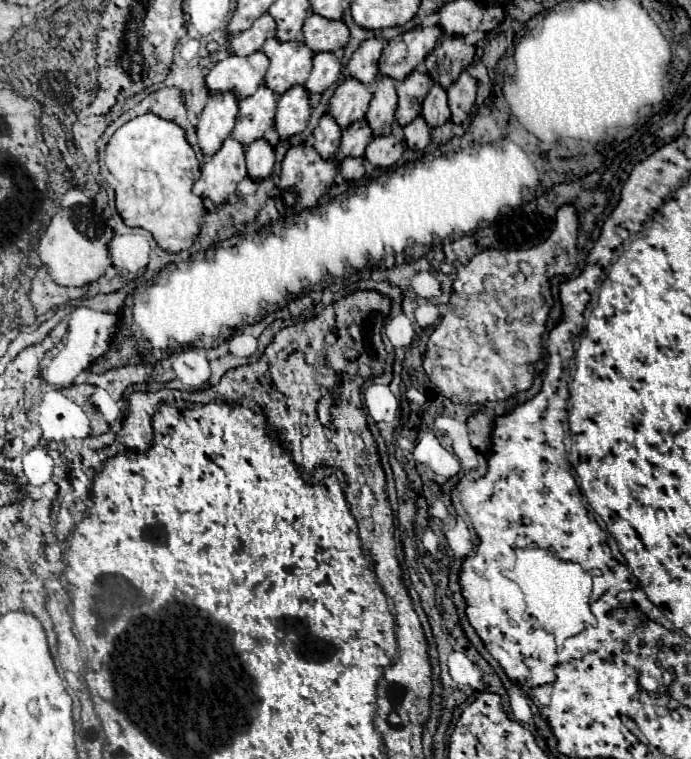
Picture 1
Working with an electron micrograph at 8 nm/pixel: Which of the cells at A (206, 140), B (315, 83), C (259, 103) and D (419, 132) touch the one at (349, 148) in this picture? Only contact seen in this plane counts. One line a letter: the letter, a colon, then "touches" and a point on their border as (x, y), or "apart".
A: apart
B: apart
C: apart
D: apart

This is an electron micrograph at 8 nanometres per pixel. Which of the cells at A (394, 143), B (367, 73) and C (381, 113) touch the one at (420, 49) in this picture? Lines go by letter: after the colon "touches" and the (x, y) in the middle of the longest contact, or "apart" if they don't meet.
A: apart
B: touches (378, 60)
C: touches (387, 76)

